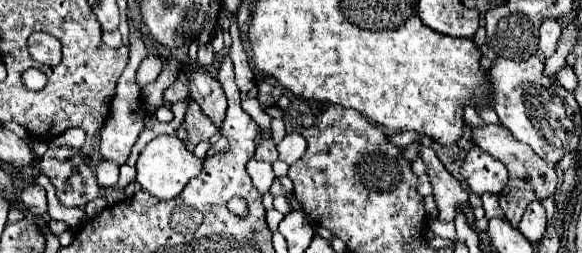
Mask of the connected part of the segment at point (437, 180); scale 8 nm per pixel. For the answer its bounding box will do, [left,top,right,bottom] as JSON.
[420,144,474,226]

